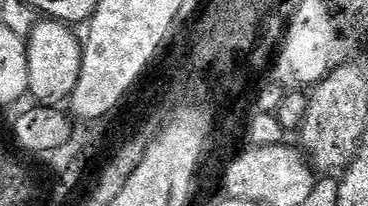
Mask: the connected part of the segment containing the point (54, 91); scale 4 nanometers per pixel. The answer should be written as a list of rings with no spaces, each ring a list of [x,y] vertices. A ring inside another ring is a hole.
[[[49,18],[39,19],[39,24],[25,37],[28,54],[29,95],[35,96],[42,106],[62,106],[69,101],[80,78],[83,41],[69,24]]]

